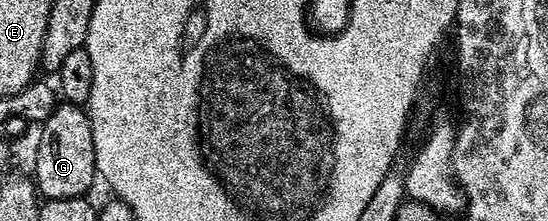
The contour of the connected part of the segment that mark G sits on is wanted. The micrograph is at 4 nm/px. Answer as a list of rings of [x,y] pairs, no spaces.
[[[66,103],[56,104],[53,115],[41,123],[39,146],[35,149],[35,188],[47,199],[73,199],[90,194],[91,184],[97,181],[95,168],[95,148],[93,147],[93,127],[86,108]]]

